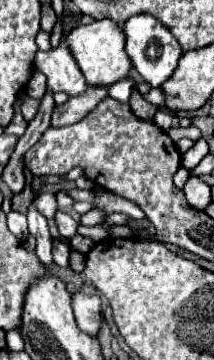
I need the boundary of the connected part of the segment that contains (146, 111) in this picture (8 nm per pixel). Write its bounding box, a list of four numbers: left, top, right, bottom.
[129,87,157,119]

